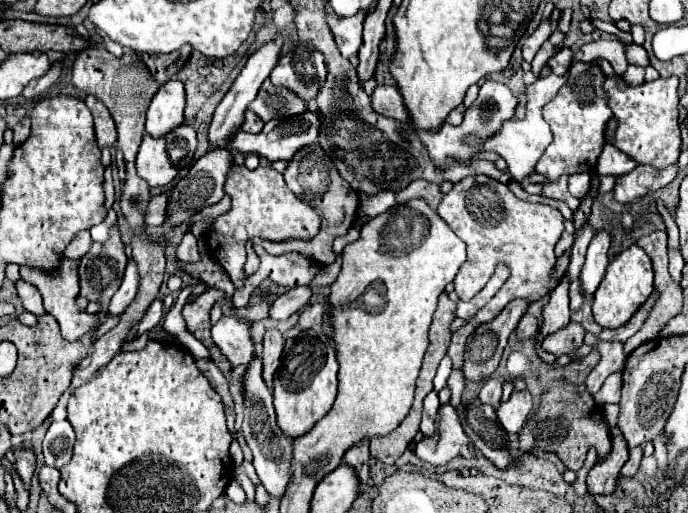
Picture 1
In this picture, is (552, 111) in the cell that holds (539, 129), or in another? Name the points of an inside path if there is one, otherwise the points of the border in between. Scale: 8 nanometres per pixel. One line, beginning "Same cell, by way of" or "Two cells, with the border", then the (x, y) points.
Two cells, with the border (536, 173), (536, 165), (539, 163), (547, 146), (552, 142), (552, 132), (549, 124), (543, 118), (542, 109), (568, 82), (568, 73)

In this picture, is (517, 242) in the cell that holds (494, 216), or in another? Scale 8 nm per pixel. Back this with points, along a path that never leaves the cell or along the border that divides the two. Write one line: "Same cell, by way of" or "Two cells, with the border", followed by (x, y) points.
Same cell, by way of (510, 223)

